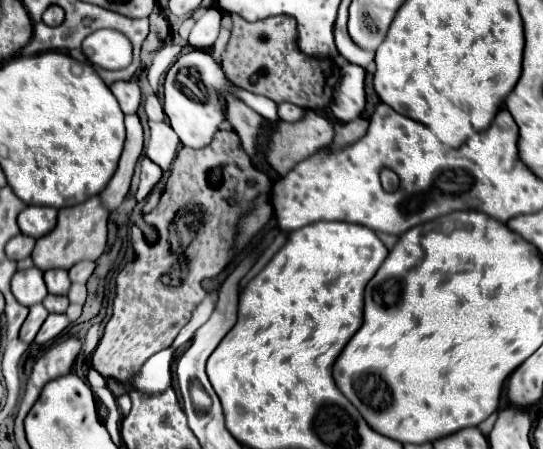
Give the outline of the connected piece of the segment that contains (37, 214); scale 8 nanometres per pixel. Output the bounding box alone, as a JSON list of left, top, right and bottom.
[17,205,57,239]

